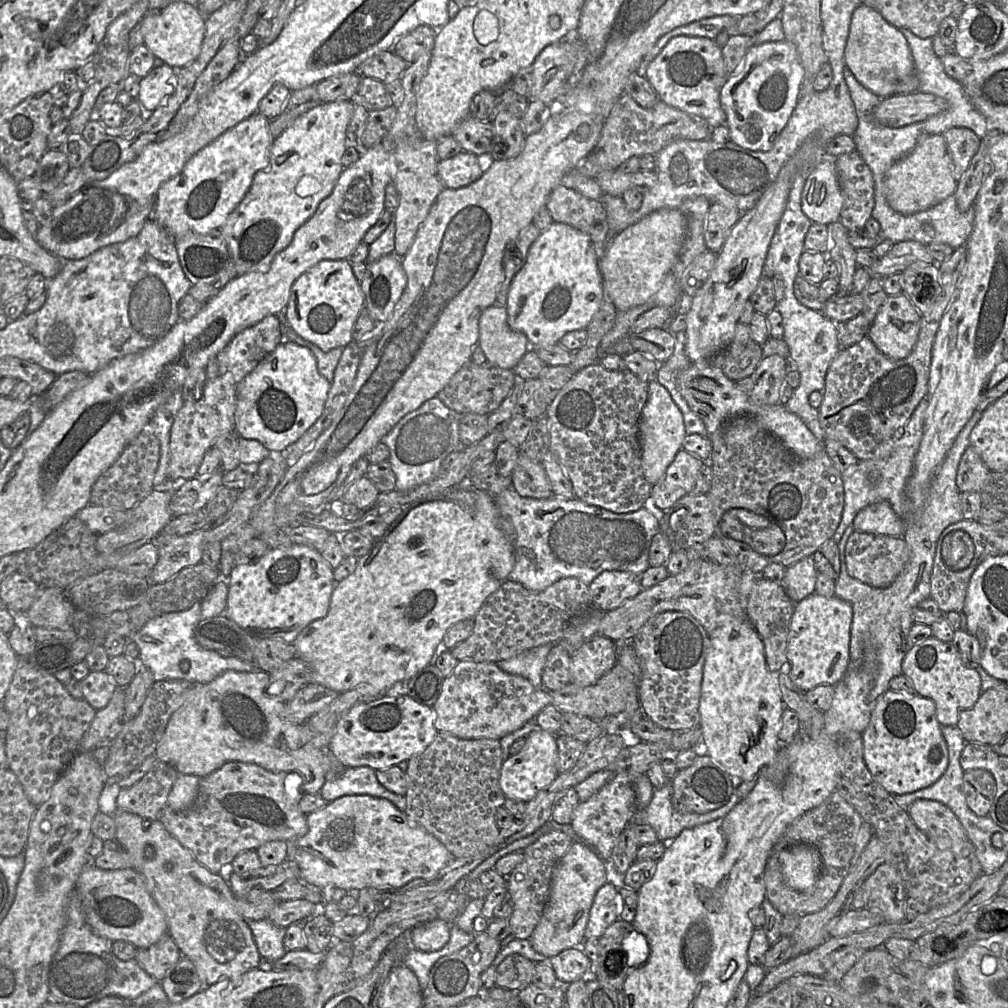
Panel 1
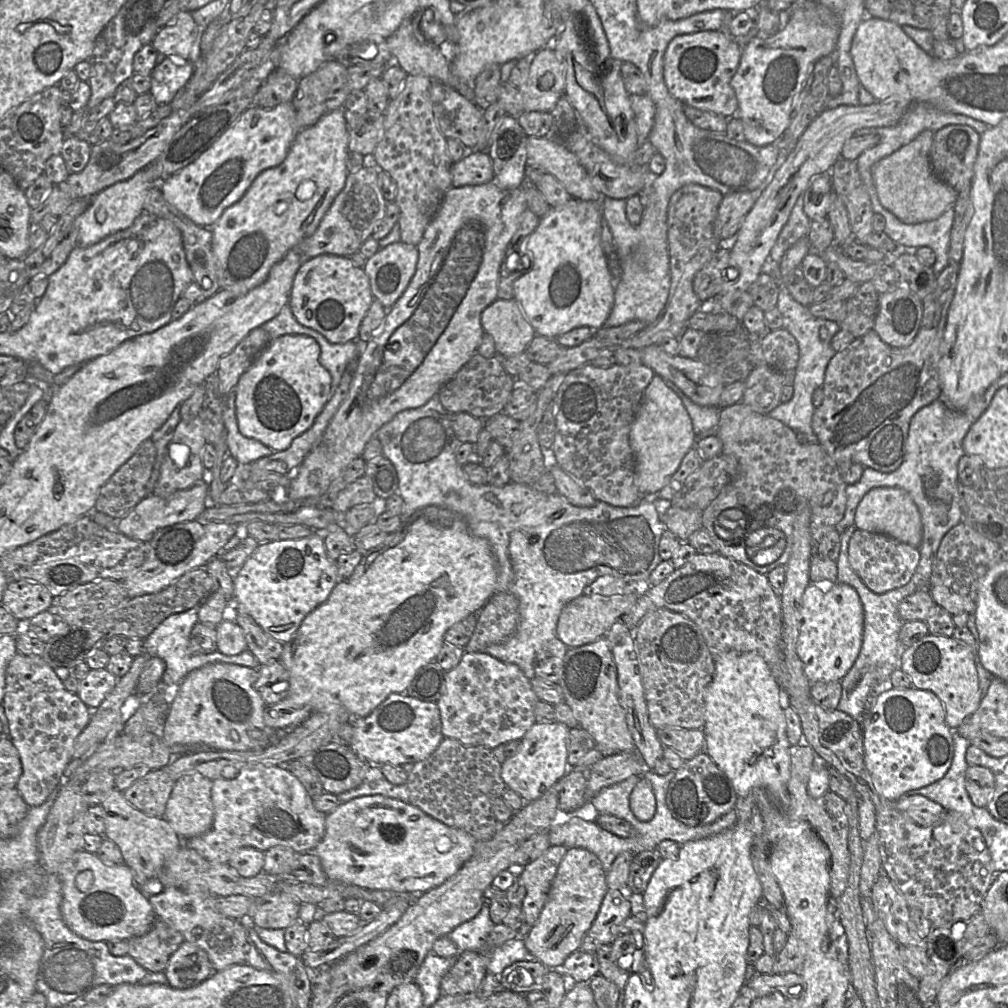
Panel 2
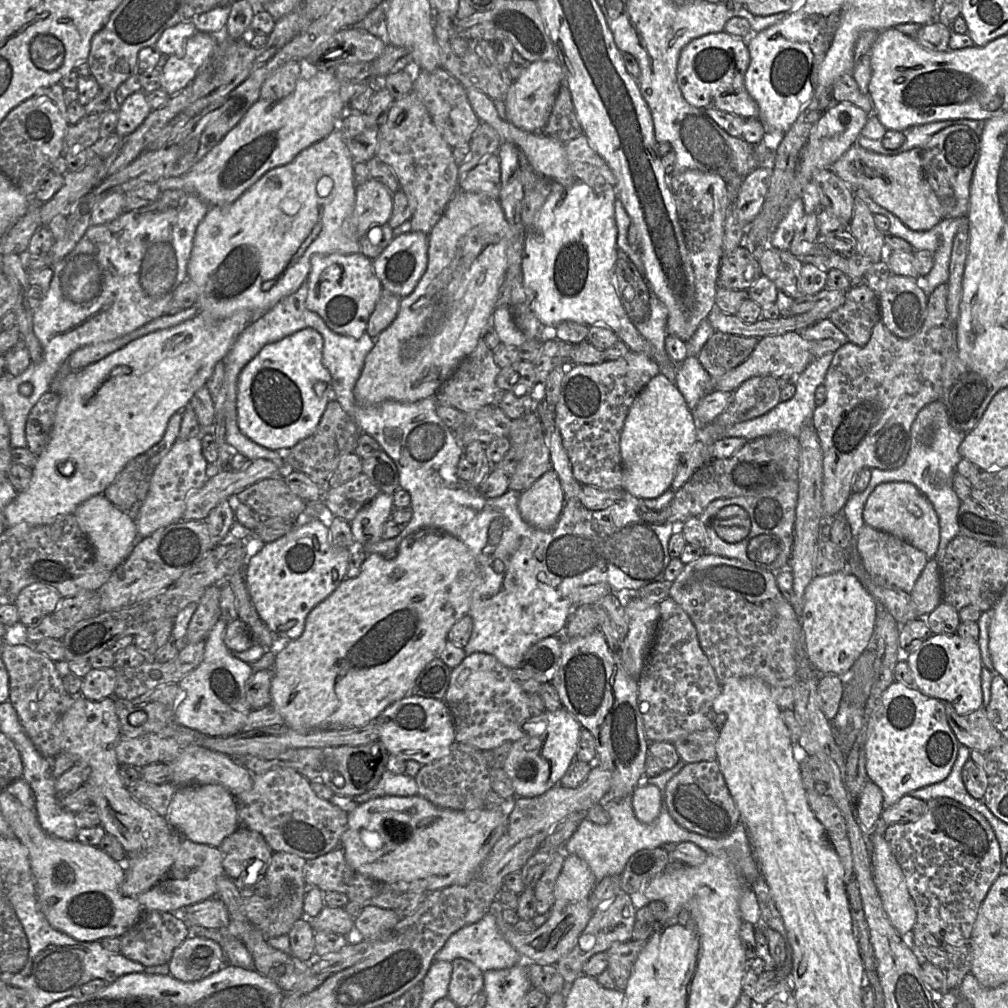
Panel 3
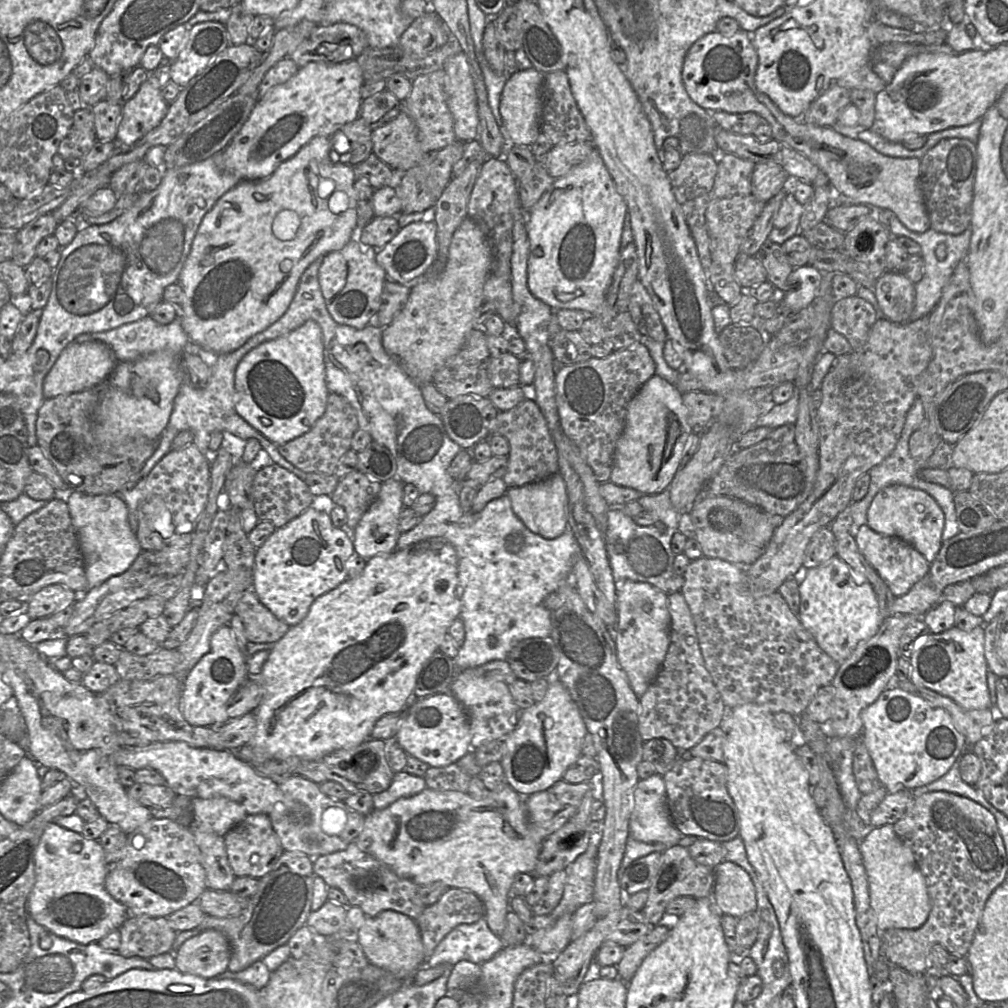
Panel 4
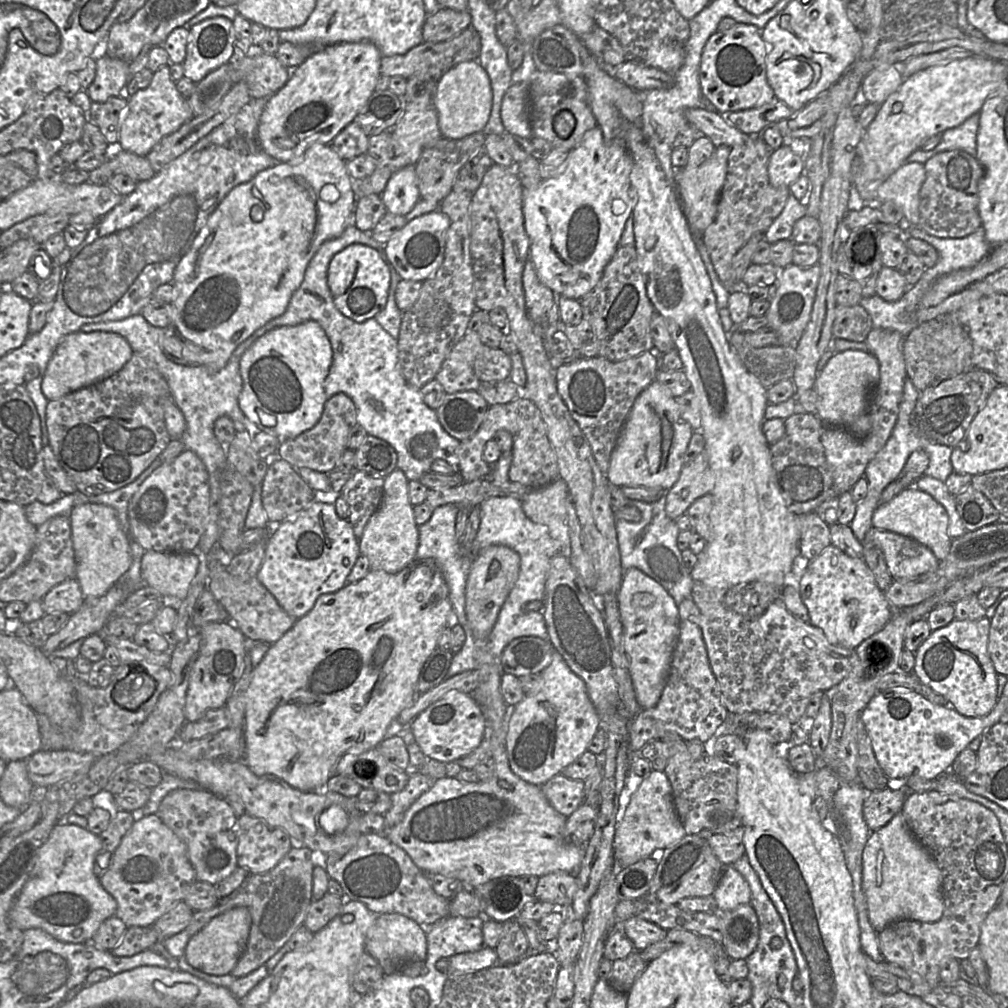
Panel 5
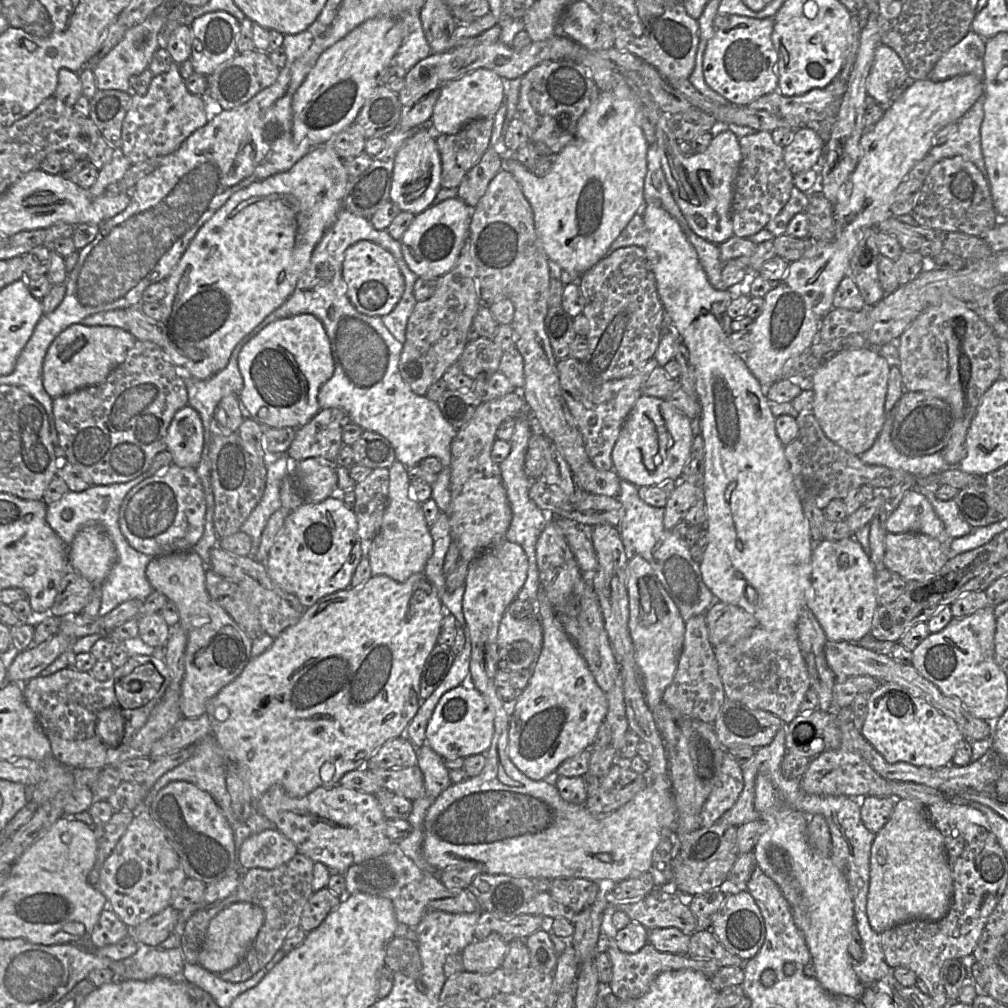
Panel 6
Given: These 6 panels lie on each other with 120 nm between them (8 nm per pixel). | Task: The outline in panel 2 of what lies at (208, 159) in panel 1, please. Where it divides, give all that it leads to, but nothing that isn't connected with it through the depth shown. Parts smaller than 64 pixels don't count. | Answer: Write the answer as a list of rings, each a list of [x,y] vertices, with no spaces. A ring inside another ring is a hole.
[[[292,101],[273,108],[251,105],[196,160],[161,181],[163,197],[198,226],[211,227],[262,171],[285,160],[299,131]]]

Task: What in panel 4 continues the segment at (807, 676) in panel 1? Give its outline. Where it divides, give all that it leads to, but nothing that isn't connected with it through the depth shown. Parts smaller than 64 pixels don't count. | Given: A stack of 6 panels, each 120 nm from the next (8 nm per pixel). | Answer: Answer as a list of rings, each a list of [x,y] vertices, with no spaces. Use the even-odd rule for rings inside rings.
[[[838,555],[827,562],[810,568],[806,577],[799,585],[800,610],[799,619],[805,629],[814,637],[818,646],[839,665],[842,664],[853,652],[856,646],[873,637],[884,621],[880,613],[876,594],[869,581],[857,573]]]

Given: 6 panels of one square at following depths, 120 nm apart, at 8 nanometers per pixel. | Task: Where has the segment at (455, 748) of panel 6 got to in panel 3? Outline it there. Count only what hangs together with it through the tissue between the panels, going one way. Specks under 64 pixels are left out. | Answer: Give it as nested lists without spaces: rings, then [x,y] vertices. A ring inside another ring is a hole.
[[[407,695],[389,705],[377,718],[377,722],[378,741],[389,754],[405,761],[415,760],[422,765],[430,764],[447,756],[455,742],[453,719],[444,700]]]

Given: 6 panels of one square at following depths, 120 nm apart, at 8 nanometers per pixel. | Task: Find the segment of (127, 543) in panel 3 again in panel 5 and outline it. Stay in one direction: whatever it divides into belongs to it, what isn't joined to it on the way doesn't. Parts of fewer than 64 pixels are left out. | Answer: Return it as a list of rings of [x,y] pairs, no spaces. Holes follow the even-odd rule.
[[[104,504],[75,506],[70,514],[73,548],[76,560],[75,578],[84,598],[103,596],[129,569],[132,561],[126,535],[115,510]]]

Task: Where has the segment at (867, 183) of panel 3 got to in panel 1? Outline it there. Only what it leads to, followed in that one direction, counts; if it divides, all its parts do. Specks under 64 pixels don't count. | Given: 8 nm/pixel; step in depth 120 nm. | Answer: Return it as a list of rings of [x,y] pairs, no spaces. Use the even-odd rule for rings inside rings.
[[[923,134],[907,155],[896,161],[885,179],[889,206],[903,215],[925,211],[955,193],[957,182],[950,169],[947,144],[942,134]]]

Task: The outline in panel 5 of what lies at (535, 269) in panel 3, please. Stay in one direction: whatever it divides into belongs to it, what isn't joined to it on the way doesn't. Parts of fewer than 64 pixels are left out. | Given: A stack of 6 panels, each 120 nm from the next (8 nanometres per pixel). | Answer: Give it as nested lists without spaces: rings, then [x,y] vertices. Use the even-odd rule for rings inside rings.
[[[601,128],[587,131],[581,143],[569,152],[563,168],[554,177],[544,179],[535,189],[523,188],[523,212],[525,229],[530,239],[530,259],[534,262],[539,281],[550,288],[557,296],[580,300],[590,292],[602,278],[605,267],[608,265],[619,248],[619,241],[624,232],[626,222],[635,207],[637,196],[631,188],[630,173],[633,168],[633,159],[625,145],[619,141],[608,142],[604,139]]]

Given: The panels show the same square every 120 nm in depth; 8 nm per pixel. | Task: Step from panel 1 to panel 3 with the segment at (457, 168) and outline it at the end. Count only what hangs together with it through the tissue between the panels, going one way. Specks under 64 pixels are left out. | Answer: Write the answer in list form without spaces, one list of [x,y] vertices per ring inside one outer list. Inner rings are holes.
[[[491,154],[470,170],[460,182],[460,190],[498,199],[501,190],[501,167],[497,154]]]

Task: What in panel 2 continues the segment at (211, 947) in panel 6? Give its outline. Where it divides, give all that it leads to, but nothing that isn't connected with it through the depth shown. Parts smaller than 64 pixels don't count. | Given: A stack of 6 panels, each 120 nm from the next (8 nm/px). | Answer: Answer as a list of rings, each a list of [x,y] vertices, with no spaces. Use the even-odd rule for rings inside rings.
[[[186,941],[170,957],[165,969],[168,985],[181,990],[198,986],[214,972],[207,953]]]

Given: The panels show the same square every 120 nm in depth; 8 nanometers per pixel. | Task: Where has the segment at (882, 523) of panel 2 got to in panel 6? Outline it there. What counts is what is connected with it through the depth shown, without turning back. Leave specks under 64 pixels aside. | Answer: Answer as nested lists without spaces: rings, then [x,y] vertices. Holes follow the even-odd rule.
[[[917,488],[906,493],[899,506],[889,514],[885,527],[888,533],[914,532],[931,536],[947,547],[949,553],[952,538],[929,500]]]

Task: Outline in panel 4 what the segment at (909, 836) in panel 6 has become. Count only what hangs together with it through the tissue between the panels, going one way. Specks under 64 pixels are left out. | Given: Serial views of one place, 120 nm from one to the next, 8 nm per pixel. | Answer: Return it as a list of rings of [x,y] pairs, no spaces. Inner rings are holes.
[[[893,825],[870,827],[869,833],[859,843],[859,849],[868,878],[871,906],[877,917],[879,932],[882,934],[889,929],[921,927],[931,910],[926,881],[917,865],[914,853],[896,835]]]

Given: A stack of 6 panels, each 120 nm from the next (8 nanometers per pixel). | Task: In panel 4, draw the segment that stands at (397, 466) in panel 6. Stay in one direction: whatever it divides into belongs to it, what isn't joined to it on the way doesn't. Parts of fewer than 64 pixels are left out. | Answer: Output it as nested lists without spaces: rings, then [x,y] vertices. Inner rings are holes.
[[[392,478],[381,483],[378,496],[363,514],[354,529],[354,551],[367,563],[374,556],[389,555],[395,552],[398,538],[401,533],[398,527],[398,518],[402,510],[404,484],[398,478]]]

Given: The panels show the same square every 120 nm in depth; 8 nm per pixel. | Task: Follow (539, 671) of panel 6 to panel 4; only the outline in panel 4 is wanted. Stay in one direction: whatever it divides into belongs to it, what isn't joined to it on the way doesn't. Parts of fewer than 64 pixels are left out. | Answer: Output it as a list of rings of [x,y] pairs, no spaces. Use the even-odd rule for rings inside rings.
[[[556,672],[548,676],[549,688],[544,699],[529,708],[522,709],[515,729],[502,739],[506,742],[501,765],[508,784],[521,796],[544,791],[562,779],[567,769],[582,755],[582,743],[588,733],[577,704],[558,678]]]

